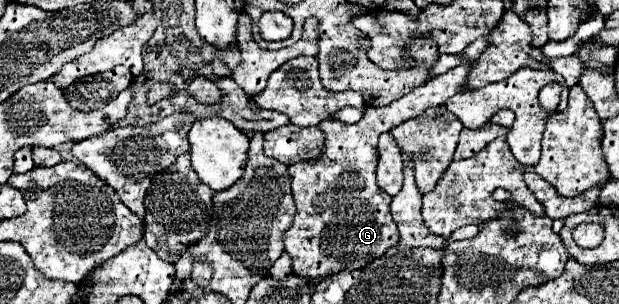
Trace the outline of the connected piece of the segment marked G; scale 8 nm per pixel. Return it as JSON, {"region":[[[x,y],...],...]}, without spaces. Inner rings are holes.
{"region":[[[464,60],[460,66],[430,78],[424,86],[418,86],[384,108],[366,108],[362,120],[356,124],[336,120],[324,120],[318,124],[324,134],[322,156],[288,166],[296,216],[284,236],[284,246],[292,256],[292,268],[296,274],[318,278],[342,270],[358,270],[398,244],[400,234],[388,214],[390,196],[378,192],[374,176],[378,134],[388,132],[390,128],[420,116],[426,108],[444,104],[450,96],[462,92],[470,68],[472,62]]]}

